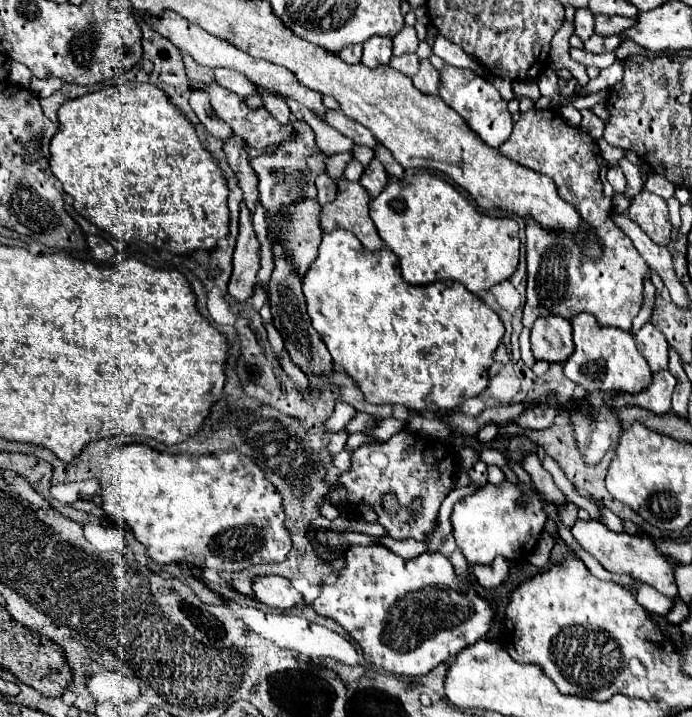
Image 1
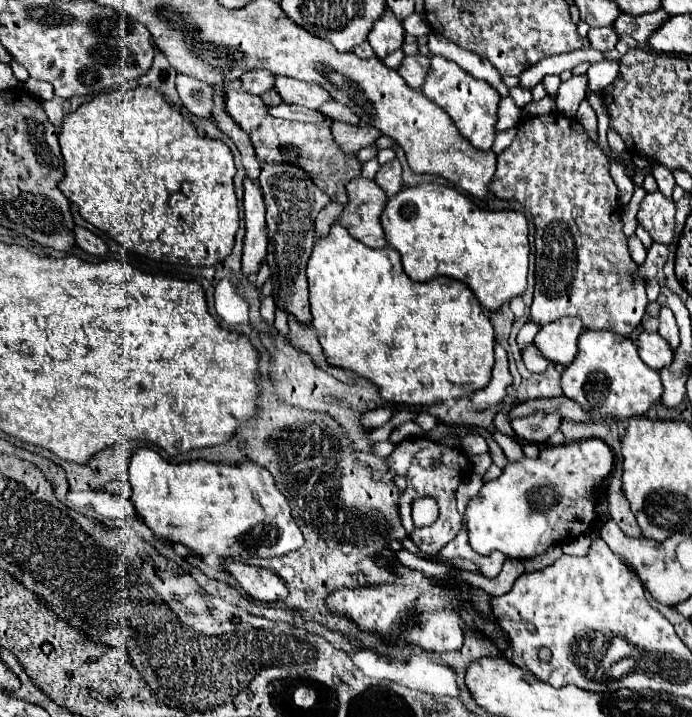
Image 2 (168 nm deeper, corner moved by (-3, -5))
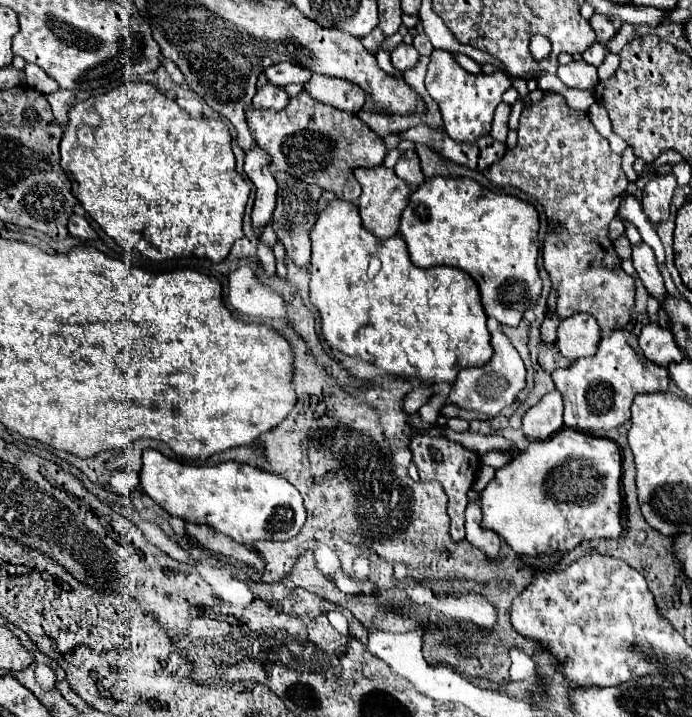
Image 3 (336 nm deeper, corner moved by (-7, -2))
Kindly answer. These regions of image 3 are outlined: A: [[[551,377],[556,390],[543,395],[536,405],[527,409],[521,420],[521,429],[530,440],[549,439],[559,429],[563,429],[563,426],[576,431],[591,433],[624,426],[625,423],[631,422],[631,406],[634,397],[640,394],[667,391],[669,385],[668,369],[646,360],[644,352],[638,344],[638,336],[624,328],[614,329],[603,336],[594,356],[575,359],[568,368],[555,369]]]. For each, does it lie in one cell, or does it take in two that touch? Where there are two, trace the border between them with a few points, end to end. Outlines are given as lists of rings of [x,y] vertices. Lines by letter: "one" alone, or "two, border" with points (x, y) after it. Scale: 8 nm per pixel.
A: two, border (556, 390), (561, 397), (564, 425)

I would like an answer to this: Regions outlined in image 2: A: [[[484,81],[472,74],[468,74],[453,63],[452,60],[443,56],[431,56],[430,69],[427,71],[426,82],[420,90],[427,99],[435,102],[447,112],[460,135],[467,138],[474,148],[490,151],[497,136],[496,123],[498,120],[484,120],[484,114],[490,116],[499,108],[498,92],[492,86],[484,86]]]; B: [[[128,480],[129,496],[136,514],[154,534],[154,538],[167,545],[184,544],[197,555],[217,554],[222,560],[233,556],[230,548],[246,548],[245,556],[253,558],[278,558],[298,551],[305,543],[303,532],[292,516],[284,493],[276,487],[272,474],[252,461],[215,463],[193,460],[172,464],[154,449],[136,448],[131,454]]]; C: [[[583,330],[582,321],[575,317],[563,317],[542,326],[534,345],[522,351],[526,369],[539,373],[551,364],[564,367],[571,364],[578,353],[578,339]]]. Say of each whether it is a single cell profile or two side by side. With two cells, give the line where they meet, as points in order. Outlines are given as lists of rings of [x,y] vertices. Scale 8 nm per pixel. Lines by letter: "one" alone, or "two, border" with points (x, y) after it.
A: one
B: one
C: two, border (534, 344), (538, 351), (552, 363)

